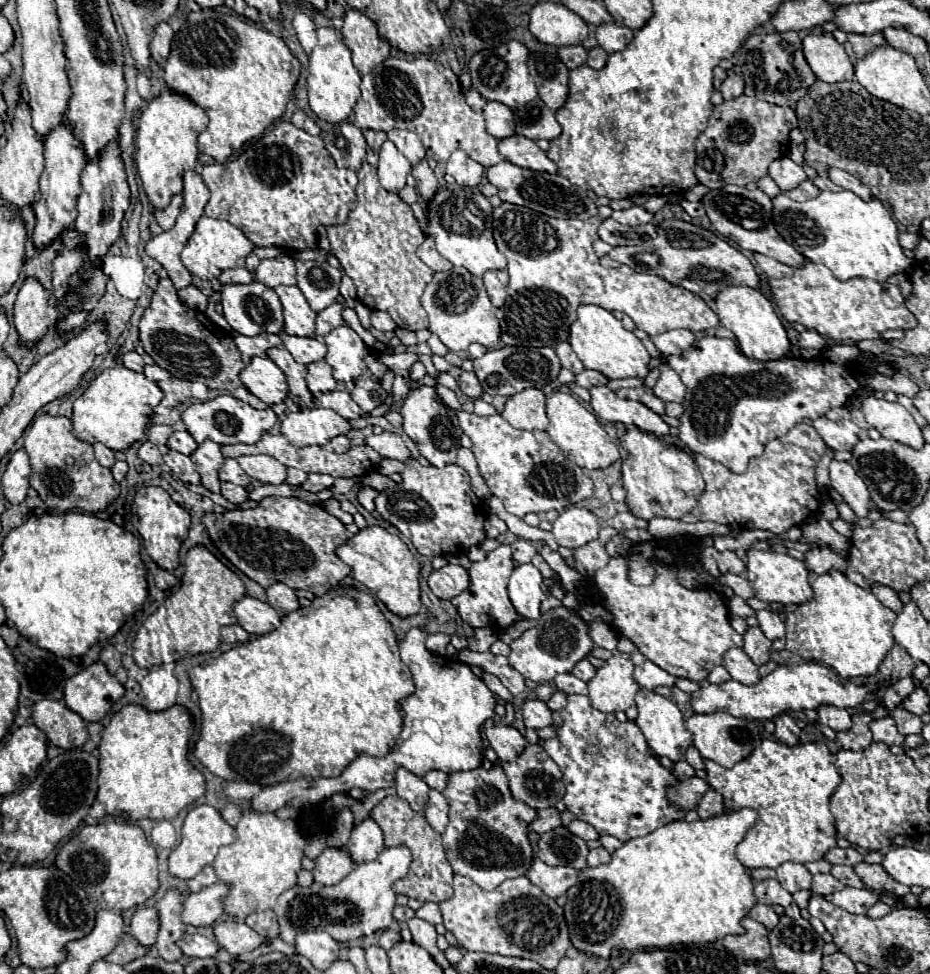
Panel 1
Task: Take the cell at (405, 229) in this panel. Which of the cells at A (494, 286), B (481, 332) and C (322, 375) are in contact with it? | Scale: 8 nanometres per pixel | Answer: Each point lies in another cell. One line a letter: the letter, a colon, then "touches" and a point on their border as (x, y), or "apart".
A: apart
B: touches (422, 303)
C: apart

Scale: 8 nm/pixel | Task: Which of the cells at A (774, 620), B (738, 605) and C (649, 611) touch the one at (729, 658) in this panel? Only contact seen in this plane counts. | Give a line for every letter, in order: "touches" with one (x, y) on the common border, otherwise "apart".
A: apart
B: apart
C: touches (727, 650)

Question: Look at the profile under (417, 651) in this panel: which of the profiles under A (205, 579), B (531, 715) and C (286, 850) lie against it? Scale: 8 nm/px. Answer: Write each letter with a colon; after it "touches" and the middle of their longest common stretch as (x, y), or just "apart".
A: apart
B: apart
C: touches (258, 812)

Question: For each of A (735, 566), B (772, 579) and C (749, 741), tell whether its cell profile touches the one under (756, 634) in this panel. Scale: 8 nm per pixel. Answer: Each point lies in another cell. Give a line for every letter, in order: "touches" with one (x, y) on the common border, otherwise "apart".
A: apart
B: apart
C: apart

